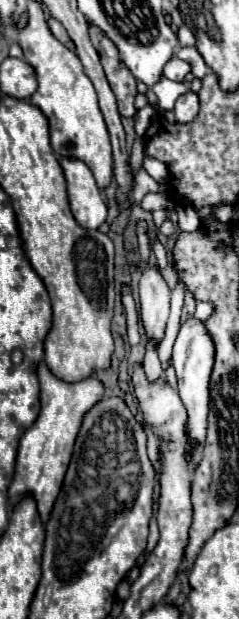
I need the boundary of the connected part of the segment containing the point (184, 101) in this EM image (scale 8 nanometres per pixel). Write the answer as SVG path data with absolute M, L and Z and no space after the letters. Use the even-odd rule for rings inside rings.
M191 91L183 93L177 99L173 113L175 113L175 121L177 123L189 123L189 121L193 121L197 117L197 113L199 113L199 99L197 99L197 95L191 93Z

